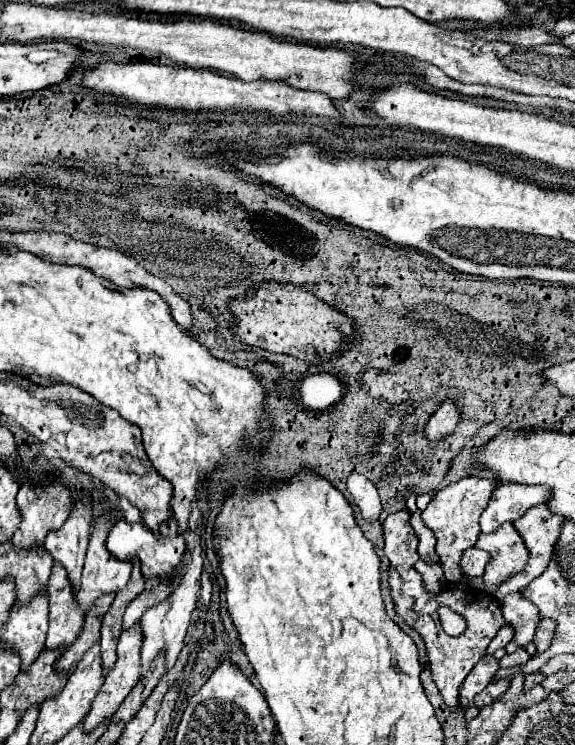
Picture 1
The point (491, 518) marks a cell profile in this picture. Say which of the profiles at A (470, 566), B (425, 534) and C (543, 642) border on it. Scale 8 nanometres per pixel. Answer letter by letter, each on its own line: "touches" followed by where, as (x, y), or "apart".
A: apart
B: apart
C: apart

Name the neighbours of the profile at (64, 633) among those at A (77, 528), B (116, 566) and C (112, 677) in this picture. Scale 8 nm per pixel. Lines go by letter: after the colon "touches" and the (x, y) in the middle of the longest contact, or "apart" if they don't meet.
A: touches (66, 576)
B: touches (78, 604)
C: apart

